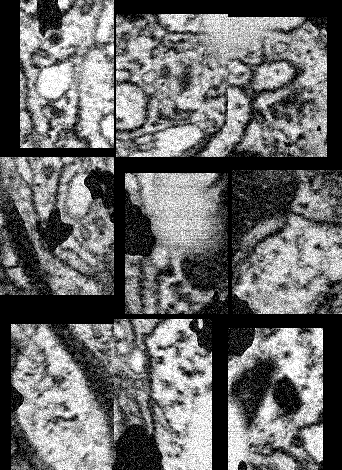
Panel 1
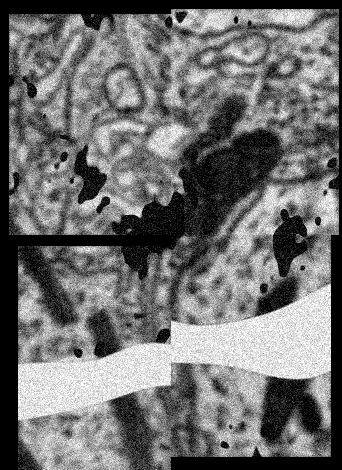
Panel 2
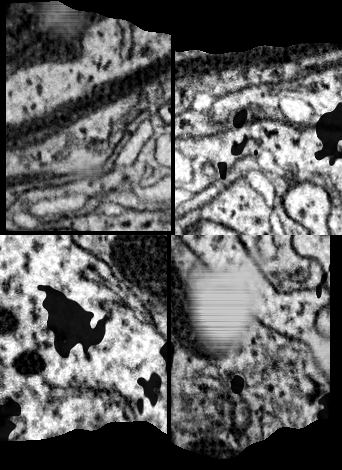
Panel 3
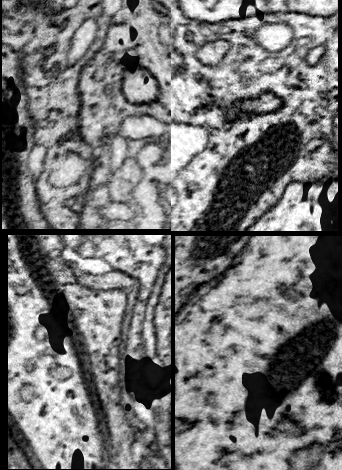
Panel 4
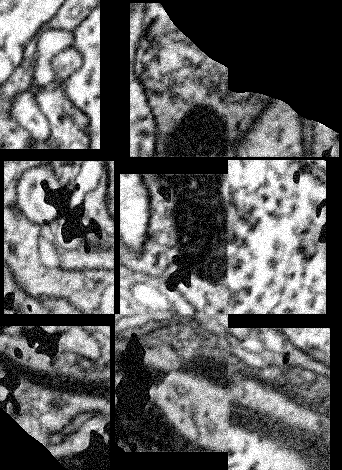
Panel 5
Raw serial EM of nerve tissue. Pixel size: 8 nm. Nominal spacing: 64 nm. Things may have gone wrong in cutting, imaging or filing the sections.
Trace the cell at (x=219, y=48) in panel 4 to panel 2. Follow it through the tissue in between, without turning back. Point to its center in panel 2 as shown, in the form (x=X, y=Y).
(x=250, y=50)

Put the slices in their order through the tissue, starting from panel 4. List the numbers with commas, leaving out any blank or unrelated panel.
4, 2, 1, 5, 3

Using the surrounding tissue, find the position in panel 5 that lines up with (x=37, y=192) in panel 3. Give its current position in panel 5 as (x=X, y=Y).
(x=250, y=363)

